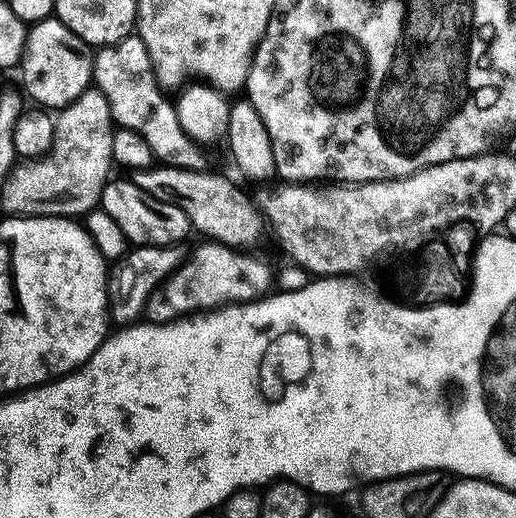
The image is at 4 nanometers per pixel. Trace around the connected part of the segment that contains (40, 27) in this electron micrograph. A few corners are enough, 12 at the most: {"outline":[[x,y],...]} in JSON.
{"outline":[[61,19],[29,26],[18,74],[33,104],[89,90],[93,48]]}

